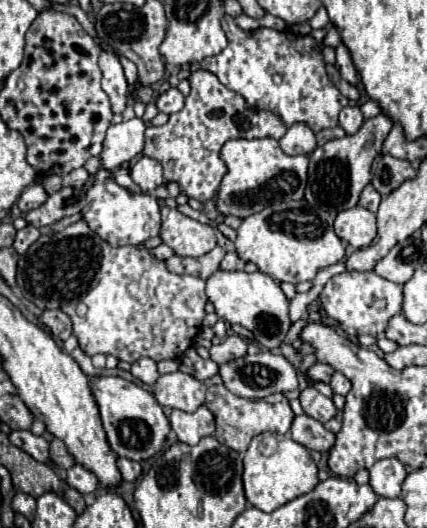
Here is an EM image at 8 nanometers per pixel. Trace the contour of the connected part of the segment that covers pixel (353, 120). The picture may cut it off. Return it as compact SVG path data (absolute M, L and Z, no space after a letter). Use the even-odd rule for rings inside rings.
M344 107L340 113L340 127L346 131L346 135L354 135L364 123L364 115L360 107Z

